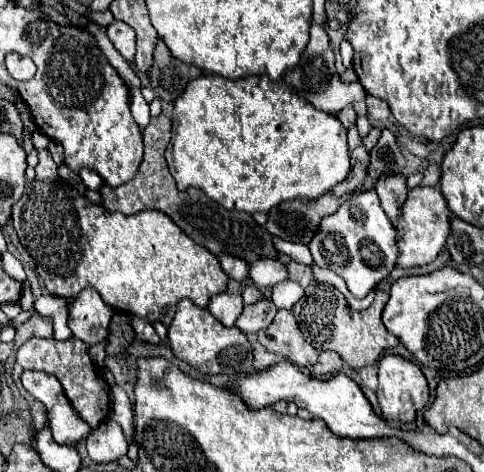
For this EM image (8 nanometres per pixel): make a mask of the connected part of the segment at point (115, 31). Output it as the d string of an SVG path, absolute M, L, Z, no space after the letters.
M111 22L107 26L107 34L109 34L109 40L113 42L113 46L119 50L119 54L127 62L133 62L133 50L135 50L135 32L133 32L133 28L127 26L125 22Z

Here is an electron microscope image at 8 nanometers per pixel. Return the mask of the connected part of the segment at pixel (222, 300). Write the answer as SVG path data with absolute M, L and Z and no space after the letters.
M221 292L221 294L215 294L209 304L207 304L207 310L225 326L233 326L235 320L237 320L237 314L241 314L241 296L239 294L227 294L227 292Z

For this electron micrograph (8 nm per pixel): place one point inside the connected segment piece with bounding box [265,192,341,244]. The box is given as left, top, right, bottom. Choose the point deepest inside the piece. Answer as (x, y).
(295, 220)

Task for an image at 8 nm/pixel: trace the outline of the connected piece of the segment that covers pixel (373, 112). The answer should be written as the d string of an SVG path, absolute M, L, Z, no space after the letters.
M367 96L367 114L375 120L387 120L389 118L389 106L385 100L381 98L373 98L373 96Z

